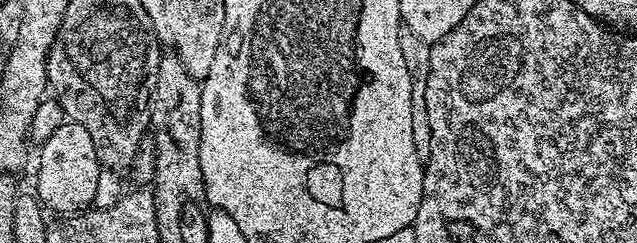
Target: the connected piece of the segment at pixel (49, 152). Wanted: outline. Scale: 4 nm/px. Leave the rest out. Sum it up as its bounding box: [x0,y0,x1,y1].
[35,123,103,215]

